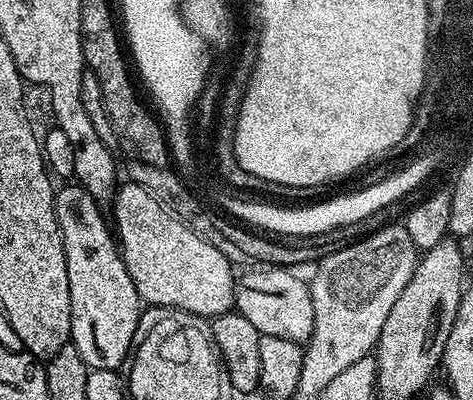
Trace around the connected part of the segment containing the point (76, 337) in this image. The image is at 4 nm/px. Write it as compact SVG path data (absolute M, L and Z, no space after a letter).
M66 183L54 194L54 210L58 225L62 229L64 259L68 267L68 291L70 292L70 341L80 351L80 359L91 369L123 368L124 362L131 356L134 332L140 316L138 292L124 267L122 250L118 248L115 234L112 232L108 217L102 214L103 206L83 185Z

